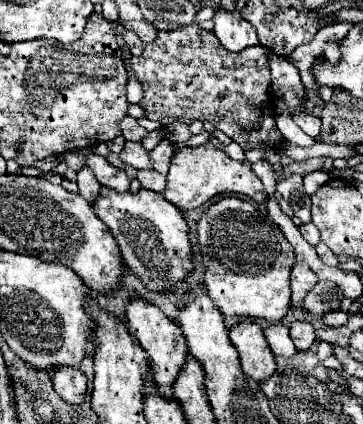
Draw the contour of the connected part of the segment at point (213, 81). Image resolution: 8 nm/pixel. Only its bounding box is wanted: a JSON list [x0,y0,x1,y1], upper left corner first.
[130,23,284,151]

